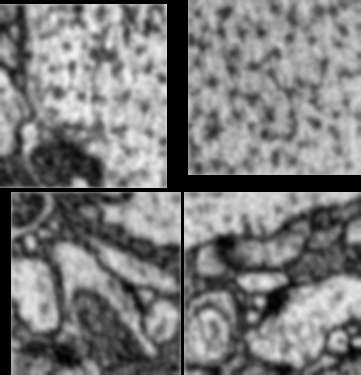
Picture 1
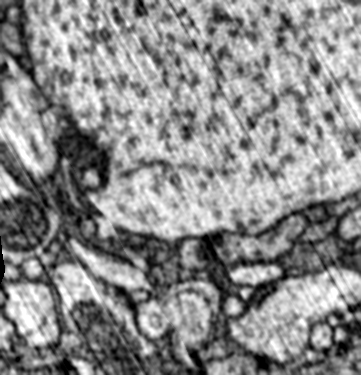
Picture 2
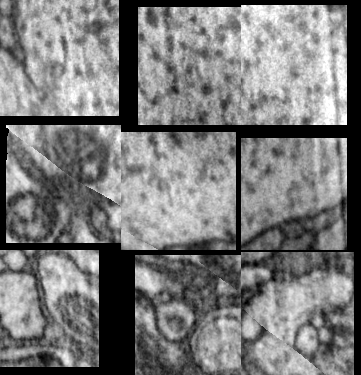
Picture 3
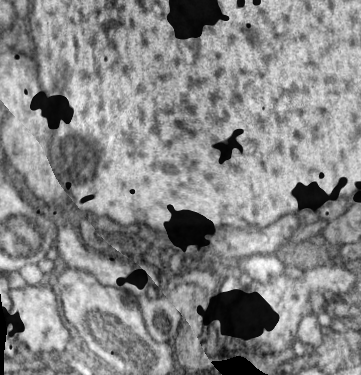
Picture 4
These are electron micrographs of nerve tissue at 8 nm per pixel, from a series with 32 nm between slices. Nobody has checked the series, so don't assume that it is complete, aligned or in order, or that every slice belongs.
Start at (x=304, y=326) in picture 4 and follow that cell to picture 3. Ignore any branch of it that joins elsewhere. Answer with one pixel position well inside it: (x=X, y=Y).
(x=307, y=343)

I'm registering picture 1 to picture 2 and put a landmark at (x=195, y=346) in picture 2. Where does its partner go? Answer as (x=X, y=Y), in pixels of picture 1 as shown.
(x=216, y=362)

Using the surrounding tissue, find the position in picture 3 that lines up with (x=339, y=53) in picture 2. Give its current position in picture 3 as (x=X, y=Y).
(x=318, y=58)

